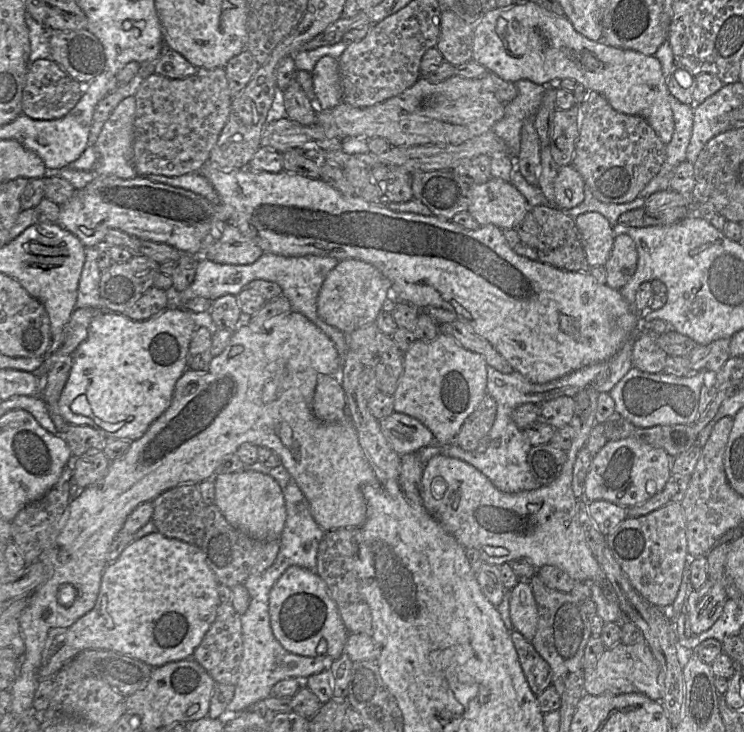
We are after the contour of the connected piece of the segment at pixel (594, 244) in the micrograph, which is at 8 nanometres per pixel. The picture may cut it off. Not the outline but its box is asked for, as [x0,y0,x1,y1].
[575,212,615,266]

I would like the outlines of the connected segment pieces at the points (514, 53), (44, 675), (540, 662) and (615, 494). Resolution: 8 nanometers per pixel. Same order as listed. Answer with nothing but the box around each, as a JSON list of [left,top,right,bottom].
[[472,1,675,145],[37,530,221,680],[515,632,551,696],[584,438,672,508]]

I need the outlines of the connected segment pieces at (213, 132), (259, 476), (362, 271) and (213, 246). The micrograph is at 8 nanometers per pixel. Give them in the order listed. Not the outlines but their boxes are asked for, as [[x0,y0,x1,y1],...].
[[134,67,233,177],[213,470,287,541],[317,259,390,334],[195,223,264,265]]

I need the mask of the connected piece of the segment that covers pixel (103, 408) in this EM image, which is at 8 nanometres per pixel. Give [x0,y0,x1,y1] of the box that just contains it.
[58,307,198,439]

